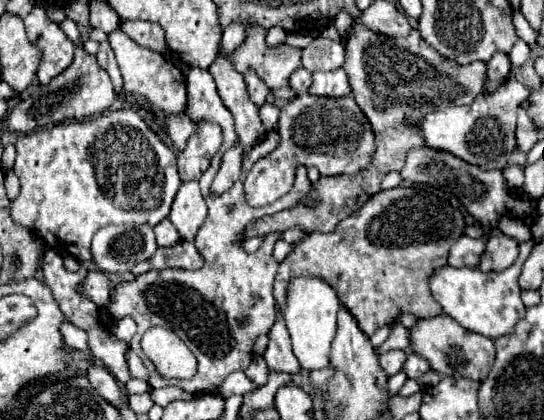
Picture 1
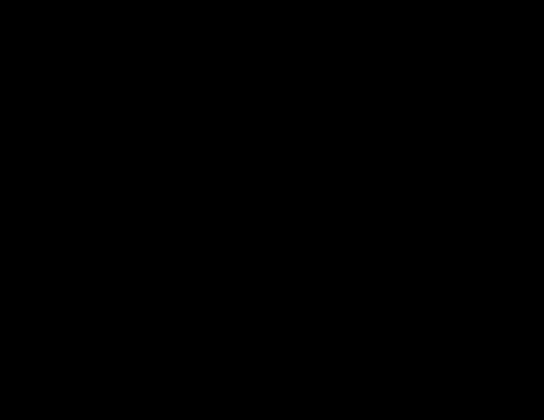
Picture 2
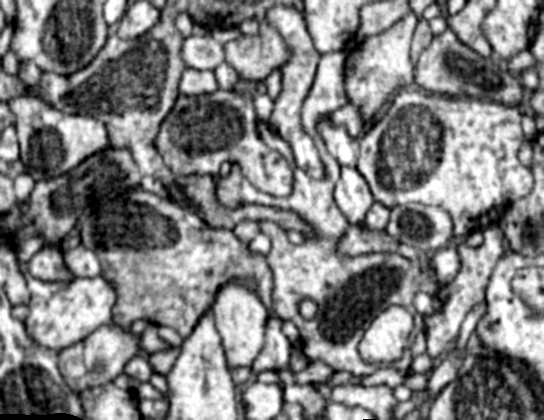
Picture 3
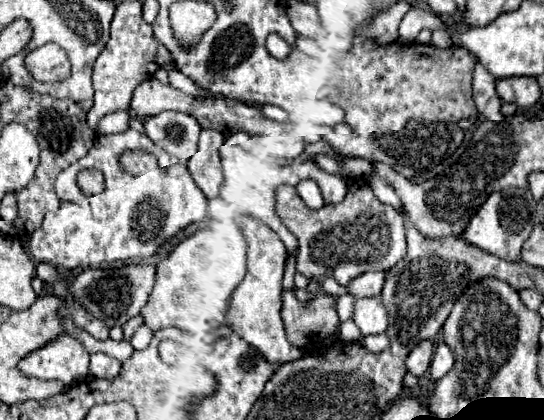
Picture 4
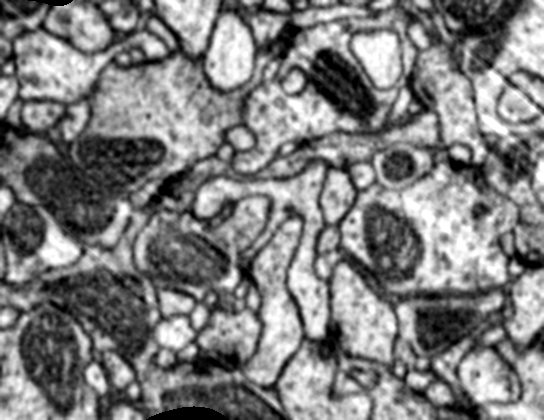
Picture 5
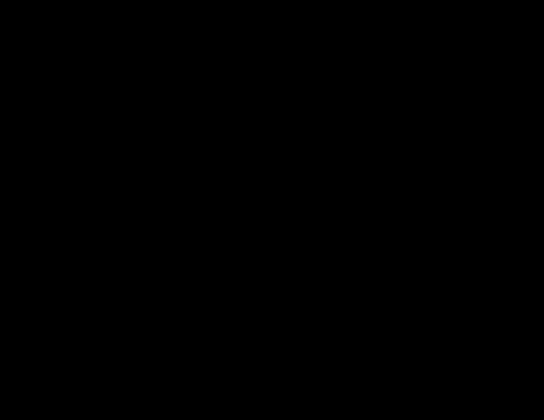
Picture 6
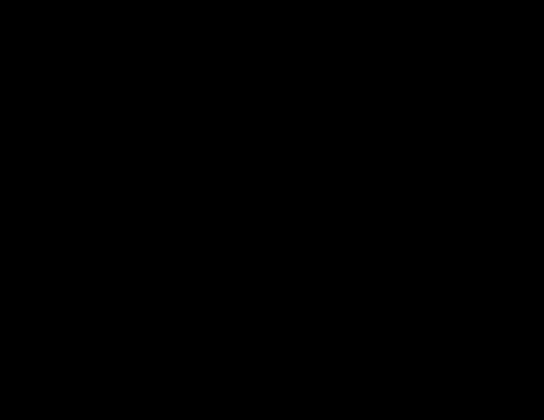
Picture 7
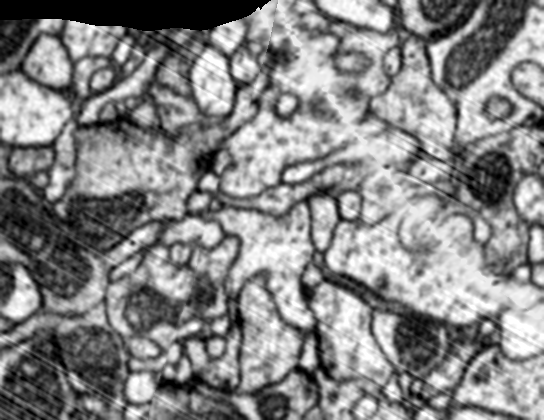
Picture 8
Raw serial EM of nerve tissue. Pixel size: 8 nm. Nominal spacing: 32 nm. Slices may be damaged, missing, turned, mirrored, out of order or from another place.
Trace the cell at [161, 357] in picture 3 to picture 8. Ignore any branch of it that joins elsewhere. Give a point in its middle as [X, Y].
[176, 112]

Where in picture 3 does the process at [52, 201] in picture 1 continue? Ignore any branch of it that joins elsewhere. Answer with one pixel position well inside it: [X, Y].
[463, 153]

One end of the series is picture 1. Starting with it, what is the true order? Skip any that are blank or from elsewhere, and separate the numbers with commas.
1, 3, 5, 4, 8

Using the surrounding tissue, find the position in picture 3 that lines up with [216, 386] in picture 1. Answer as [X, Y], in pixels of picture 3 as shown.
[340, 373]

